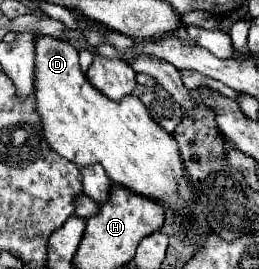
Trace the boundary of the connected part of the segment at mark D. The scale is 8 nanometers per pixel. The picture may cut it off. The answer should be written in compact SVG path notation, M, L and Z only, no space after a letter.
M40 36L36 42L36 74L34 74L34 96L38 100L38 114L42 116L44 124L44 134L52 150L56 150L62 158L74 162L78 168L92 166L92 164L102 164L108 178L132 190L138 196L146 196L150 200L156 200L160 204L168 204L172 212L186 216L190 202L194 200L190 180L184 170L184 162L178 150L178 142L172 134L162 130L140 98L128 96L122 102L112 102L104 94L100 94L96 88L90 86L86 76L82 74L78 66L78 52L68 44L52 36Z

